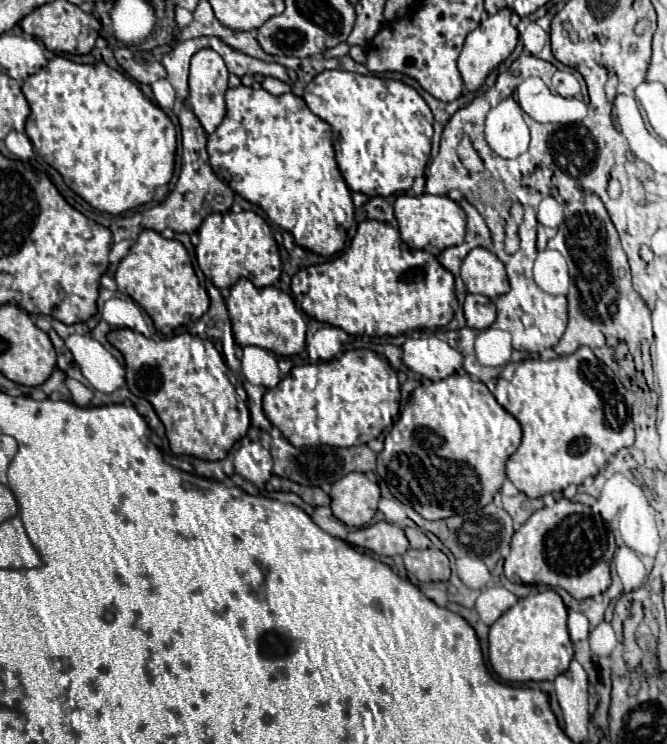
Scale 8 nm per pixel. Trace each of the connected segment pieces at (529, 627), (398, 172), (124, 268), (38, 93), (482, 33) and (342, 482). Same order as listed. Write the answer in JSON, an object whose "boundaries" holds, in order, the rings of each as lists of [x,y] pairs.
{"boundaries":[[[[554,590],[519,599],[489,628],[489,663],[505,681],[553,681],[565,673],[573,659],[567,631],[567,607]]],[[[323,71],[305,85],[303,99],[309,111],[331,125],[333,149],[339,171],[351,191],[367,197],[389,197],[399,191],[409,191],[417,177],[423,177],[433,137],[433,113],[423,97],[399,79],[383,79],[379,75],[359,75],[351,71]]],[[[141,231],[131,247],[131,253],[119,263],[117,291],[137,301],[153,319],[153,325],[163,335],[173,329],[197,321],[210,307],[210,298],[200,284],[187,249],[177,239],[165,239],[157,231]]],[[[53,57],[37,75],[25,79],[23,95],[31,107],[25,133],[33,147],[45,163],[61,173],[65,185],[83,197],[91,207],[110,215],[120,215],[127,209],[149,203],[155,187],[171,181],[177,149],[175,125],[123,73],[107,67],[105,63],[81,65],[65,57]]],[[[509,7],[497,11],[495,15],[487,15],[487,17],[481,21],[481,27],[473,29],[473,31],[467,35],[465,45],[463,45],[463,49],[461,49],[461,55],[459,55],[459,61],[457,61],[459,73],[461,73],[463,83],[465,83],[467,89],[477,91],[477,89],[483,85],[485,77],[487,77],[501,61],[505,61],[505,59],[511,55],[511,51],[515,49],[517,39],[519,39],[519,31],[517,31],[517,27],[511,25],[511,15],[513,15],[513,11],[509,11]]],[[[349,473],[335,481],[331,489],[333,515],[349,527],[369,525],[379,499],[379,485],[369,481],[363,473]]]]}

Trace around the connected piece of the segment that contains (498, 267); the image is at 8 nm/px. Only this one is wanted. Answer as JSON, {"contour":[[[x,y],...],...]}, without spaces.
{"contour":[[[475,247],[467,253],[461,265],[461,279],[469,293],[479,293],[489,299],[509,291],[505,265],[495,253],[483,247]]]}

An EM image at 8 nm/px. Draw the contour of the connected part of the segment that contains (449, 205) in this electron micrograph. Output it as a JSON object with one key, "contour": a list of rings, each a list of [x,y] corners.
{"contour":[[[423,193],[423,195],[399,195],[397,201],[395,201],[395,217],[399,221],[399,231],[401,231],[401,239],[409,245],[409,247],[415,247],[415,249],[425,249],[425,251],[431,251],[433,247],[437,249],[447,249],[447,247],[453,247],[453,245],[461,245],[463,243],[463,237],[465,237],[465,211],[449,197],[445,195],[429,195],[429,193]]]}

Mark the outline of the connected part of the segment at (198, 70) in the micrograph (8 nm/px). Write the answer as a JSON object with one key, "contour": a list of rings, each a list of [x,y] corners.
{"contour":[[[201,49],[191,59],[189,105],[205,133],[213,133],[225,117],[225,91],[229,71],[223,57],[213,49]]]}

